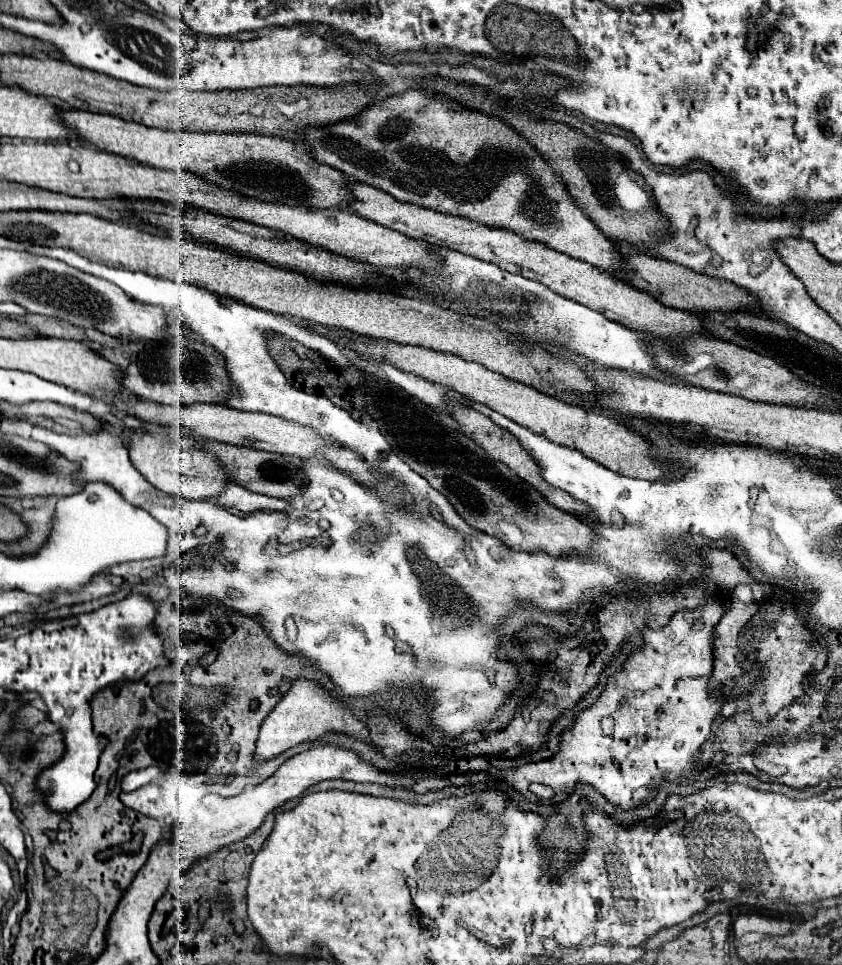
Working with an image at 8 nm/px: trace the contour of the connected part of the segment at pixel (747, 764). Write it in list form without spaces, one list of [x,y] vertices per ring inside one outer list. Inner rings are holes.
[[[745,754],[745,756],[739,756],[739,758],[733,762],[733,772],[751,772],[751,774],[759,776],[761,780],[769,780],[769,776],[767,776],[767,774],[759,772],[759,770],[755,768],[755,764],[753,764],[753,758],[751,758],[749,754]]]

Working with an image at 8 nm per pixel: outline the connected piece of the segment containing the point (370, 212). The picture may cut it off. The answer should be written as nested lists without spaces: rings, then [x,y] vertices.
[[[351,182],[349,188],[353,192],[351,208],[359,216],[363,216],[371,222],[377,222],[385,228],[397,230],[409,238],[423,240],[423,242],[429,242],[429,244],[439,246],[439,248],[451,248],[451,250],[469,254],[473,258],[497,264],[499,268],[503,268],[511,274],[521,274],[529,280],[541,282],[549,290],[553,290],[569,300],[575,300],[583,306],[589,306],[589,308],[605,314],[609,320],[615,320],[627,328],[645,330],[645,332],[651,332],[657,336],[673,336],[673,334],[675,336],[691,336],[693,332],[707,334],[701,328],[701,322],[697,320],[697,316],[693,316],[691,312],[667,308],[661,302],[657,302],[655,298],[647,296],[645,292],[639,292],[637,288],[615,278],[613,274],[599,270],[587,262],[573,260],[567,254],[561,254],[561,252],[557,252],[541,242],[525,240],[525,238],[521,238],[509,230],[503,230],[503,228],[489,228],[489,226],[473,224],[473,220],[461,220],[457,216],[445,216],[445,214],[433,212],[429,208],[405,204],[405,202],[399,202],[397,198],[389,196],[387,192],[381,192],[377,188],[369,188],[367,184],[361,184],[361,182]]]

